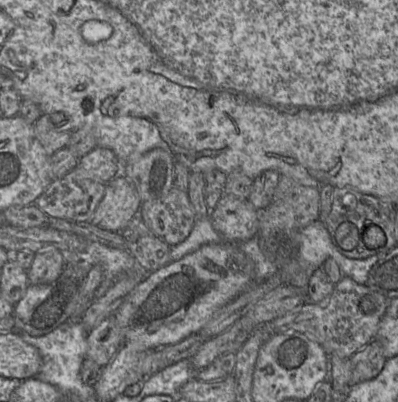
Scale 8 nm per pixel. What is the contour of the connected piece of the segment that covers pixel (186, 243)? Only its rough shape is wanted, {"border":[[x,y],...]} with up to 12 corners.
{"border":[[210,216],[194,221],[190,234],[170,246],[172,261],[205,244],[224,244]]}

